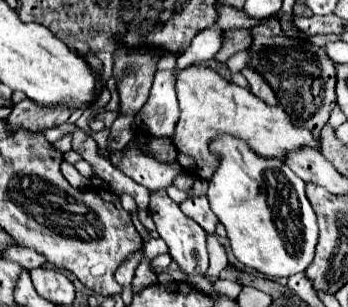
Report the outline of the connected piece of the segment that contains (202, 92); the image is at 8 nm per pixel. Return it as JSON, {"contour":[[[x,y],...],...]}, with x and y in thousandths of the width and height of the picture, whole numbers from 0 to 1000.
{"contour":[[[546,212],[534,225],[511,225],[506,231],[506,309],[511,309],[511,342],[517,342],[517,388],[500,414],[500,446],[494,466],[511,485],[511,524],[517,537],[546,564],[563,570],[575,583],[603,583],[603,570],[615,564],[621,544],[621,518],[615,505],[598,492],[598,459],[626,440],[626,433],[661,433],[678,440],[690,453],[701,453],[741,505],[753,511],[799,511],[816,518],[816,498],[862,479],[862,472],[891,472],[902,485],[920,485],[914,466],[902,459],[902,446],[891,440],[891,427],[845,414],[828,388],[828,375],[810,362],[810,349],[776,349],[764,336],[753,336],[753,322],[741,322],[736,309],[724,309],[713,290],[695,290],[661,264],[649,264],[644,251],[632,251],[615,225],[586,218],[586,212]]]}

